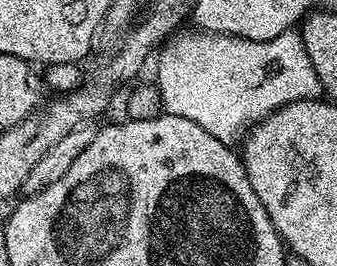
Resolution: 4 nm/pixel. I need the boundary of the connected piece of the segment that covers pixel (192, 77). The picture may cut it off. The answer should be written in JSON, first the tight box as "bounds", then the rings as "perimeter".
{"bounds":[154,29,321,143],"perimeter":[[[295,29],[265,42],[235,38],[233,34],[196,34],[173,37],[159,51],[154,82],[167,113],[194,120],[218,140],[235,143],[236,137],[278,108],[321,93],[314,64],[306,56],[306,44]]]}

